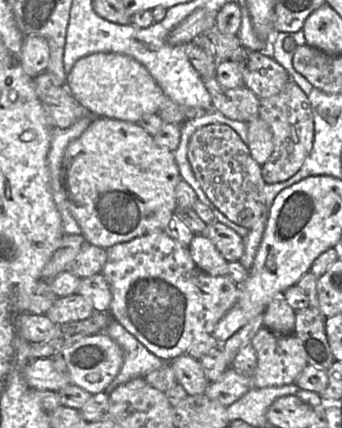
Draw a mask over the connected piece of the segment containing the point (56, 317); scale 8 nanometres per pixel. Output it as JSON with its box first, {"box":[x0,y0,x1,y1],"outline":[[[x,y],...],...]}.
{"box":[45,293,94,324],"outline":[[[75,293],[58,297],[45,315],[55,324],[63,324],[87,319],[94,312],[90,301],[81,294]]]}

